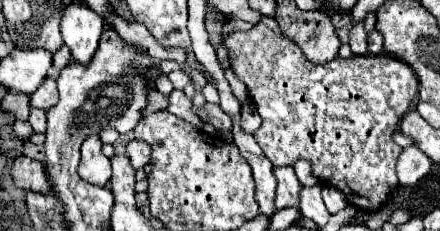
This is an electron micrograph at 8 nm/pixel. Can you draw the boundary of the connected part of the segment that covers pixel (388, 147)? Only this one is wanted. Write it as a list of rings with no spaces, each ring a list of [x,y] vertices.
[[[263,16],[259,26],[247,32],[227,34],[225,44],[233,72],[247,84],[249,98],[263,118],[255,140],[273,166],[293,166],[299,158],[305,158],[313,164],[315,178],[341,190],[351,206],[363,212],[379,210],[399,184],[395,164],[401,146],[393,142],[393,134],[419,90],[417,74],[409,64],[389,54],[355,56],[349,60],[333,58],[327,64],[311,64],[301,48],[283,36],[277,22],[269,16]]]

